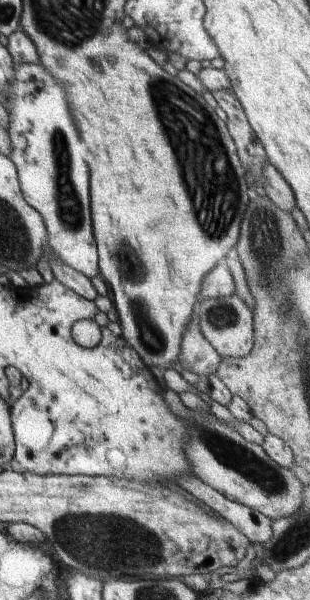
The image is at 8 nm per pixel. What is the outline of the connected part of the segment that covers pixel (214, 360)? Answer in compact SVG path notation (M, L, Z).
M197 311L194 317L193 323L188 326L187 332L183 335L182 353L179 362L184 370L195 374L216 374L222 358L202 335L198 325L199 317Z

